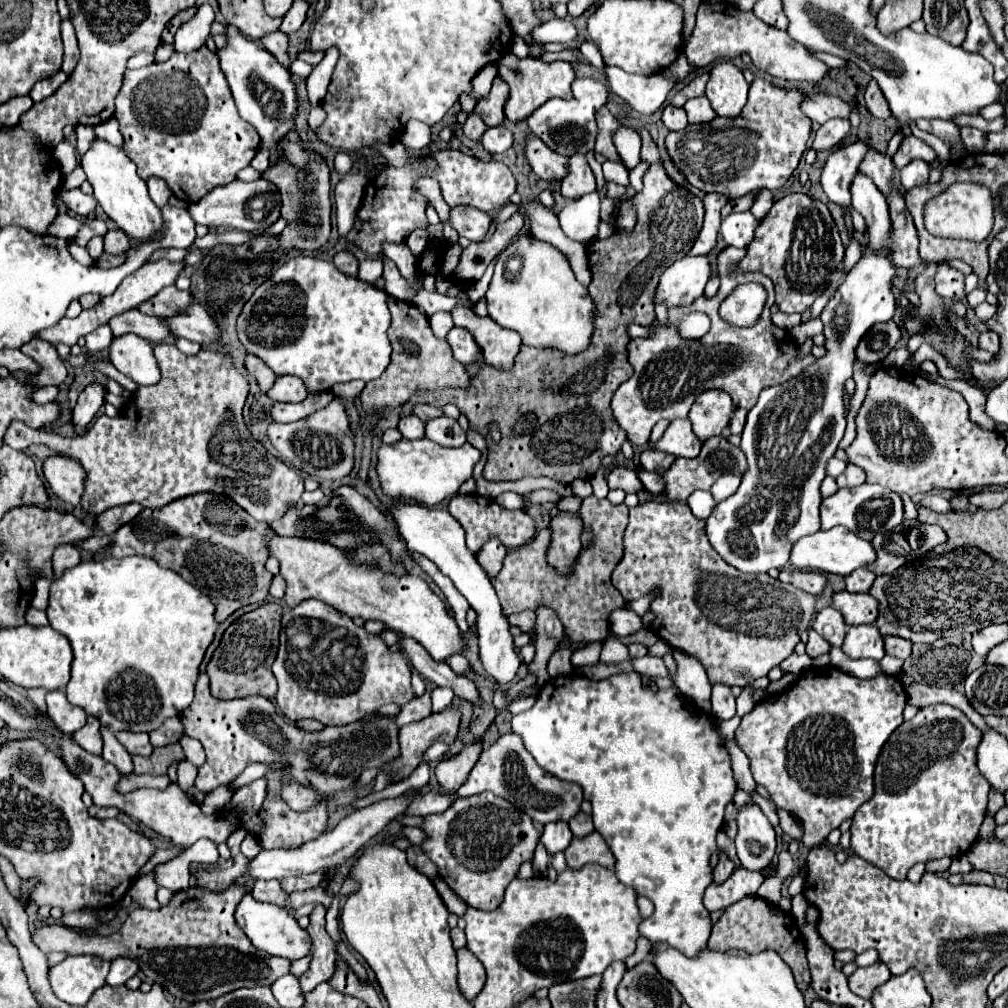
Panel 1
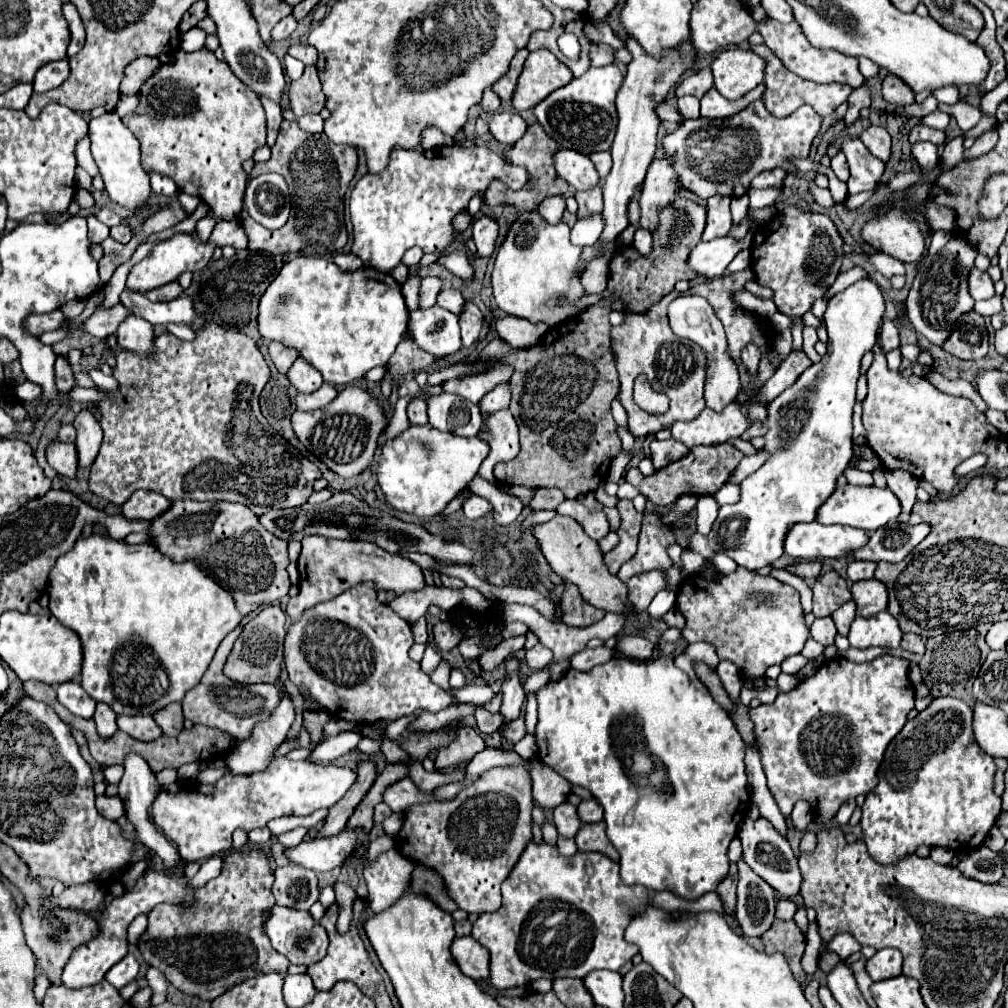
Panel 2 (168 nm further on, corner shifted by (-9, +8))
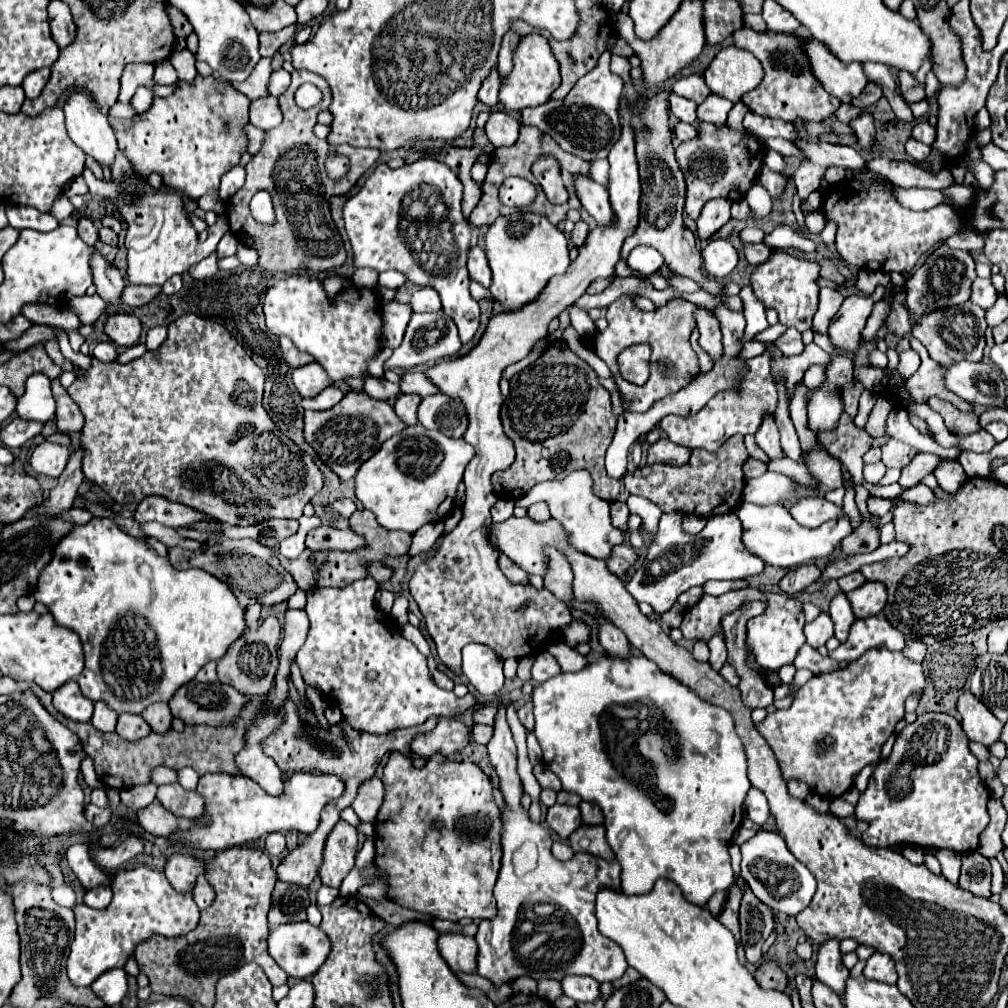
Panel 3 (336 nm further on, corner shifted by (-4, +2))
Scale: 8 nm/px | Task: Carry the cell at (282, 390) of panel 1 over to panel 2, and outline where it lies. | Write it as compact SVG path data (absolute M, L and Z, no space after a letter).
M297 358L295 364L289 368L287 378L297 388L297 392L303 392L303 394L315 392L323 384L323 378L321 378L319 370L315 370L311 364L307 364L301 358Z

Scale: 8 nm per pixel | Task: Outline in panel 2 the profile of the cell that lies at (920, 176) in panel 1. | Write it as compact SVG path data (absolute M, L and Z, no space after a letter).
M917 142L913 144L913 158L917 160L921 170L933 170L939 162L937 156L937 146L929 144L929 142Z

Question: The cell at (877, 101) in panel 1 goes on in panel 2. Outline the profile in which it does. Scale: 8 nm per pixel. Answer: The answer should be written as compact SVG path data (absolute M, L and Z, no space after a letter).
M887 74L885 80L883 80L883 98L893 104L893 106L899 106L899 108L905 108L907 104L913 104L915 102L915 96L913 92L909 90L907 84L901 84L901 80L893 74Z

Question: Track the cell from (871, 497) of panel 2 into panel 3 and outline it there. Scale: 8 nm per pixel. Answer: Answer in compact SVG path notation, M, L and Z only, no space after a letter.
M806 496L790 508L790 514L804 528L818 528L826 520L838 518L842 510L822 496Z

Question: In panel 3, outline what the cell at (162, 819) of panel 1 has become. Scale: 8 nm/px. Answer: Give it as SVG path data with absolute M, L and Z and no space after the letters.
M298 772L286 780L282 796L270 796L248 776L204 774L196 790L206 800L206 814L212 816L212 824L198 826L190 832L176 832L172 840L188 842L192 848L200 850L226 850L232 846L250 844L272 832L296 830L302 834L312 834L318 828L320 812L326 802L344 792L344 782L338 776Z

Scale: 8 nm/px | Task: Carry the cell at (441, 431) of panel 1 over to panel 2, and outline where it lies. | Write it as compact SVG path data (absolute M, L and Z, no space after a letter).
M443 392L441 396L431 396L429 402L429 424L437 430L443 430L443 432L451 432L455 436L477 436L479 434L479 428L481 428L481 412L479 412L479 406L457 396L457 394L447 394Z

